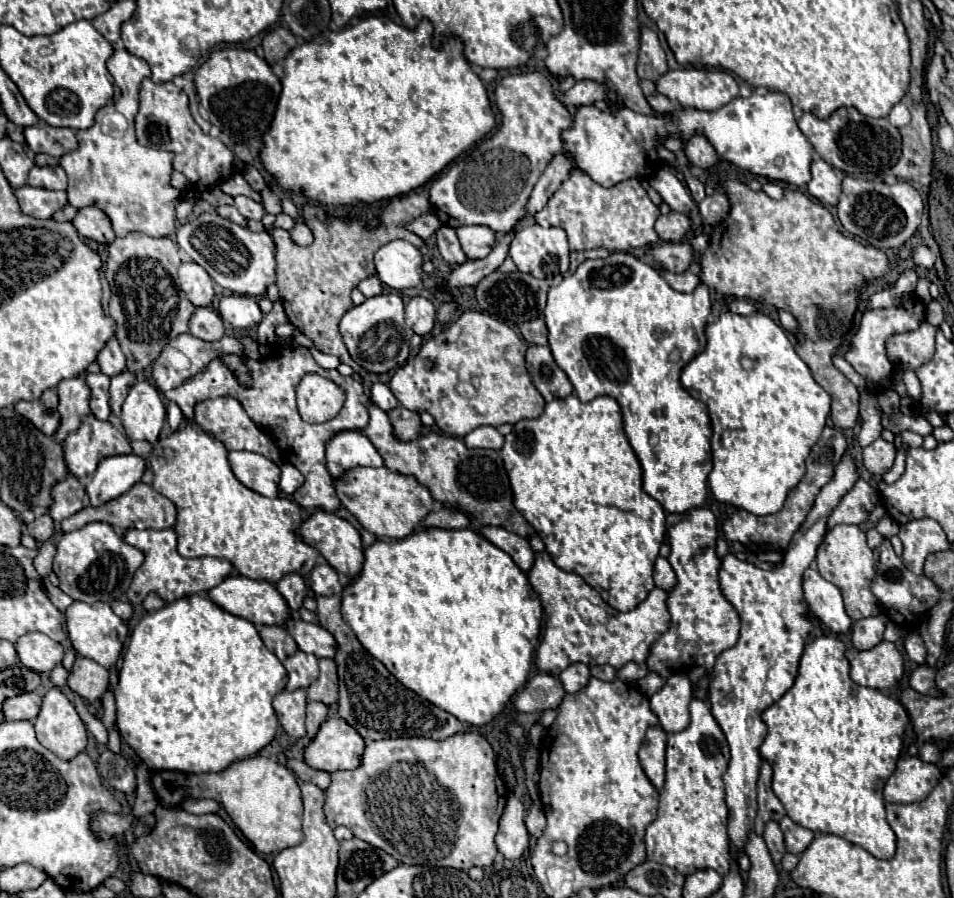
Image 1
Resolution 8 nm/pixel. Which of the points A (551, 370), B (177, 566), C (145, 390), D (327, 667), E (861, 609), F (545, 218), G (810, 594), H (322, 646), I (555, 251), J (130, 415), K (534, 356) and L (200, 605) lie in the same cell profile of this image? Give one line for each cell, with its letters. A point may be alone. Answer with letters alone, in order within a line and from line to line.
A K
B
C J
D
E
F
G
H
I
L

